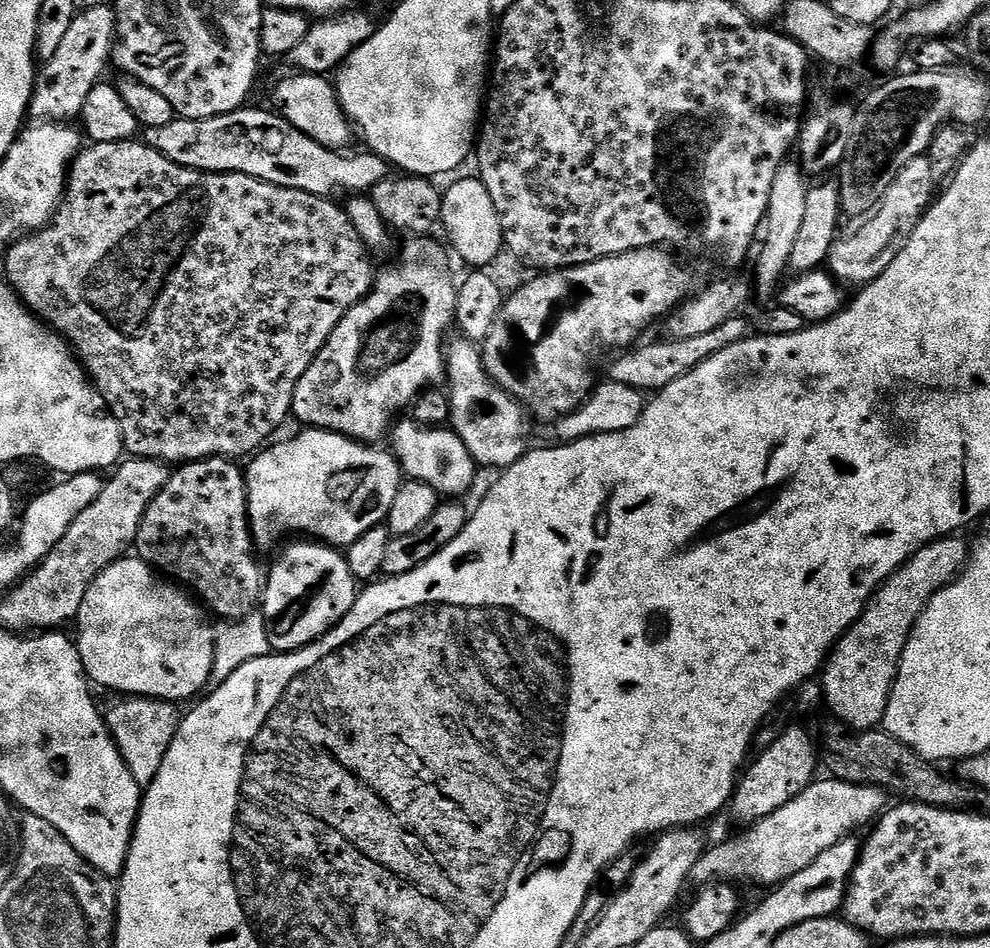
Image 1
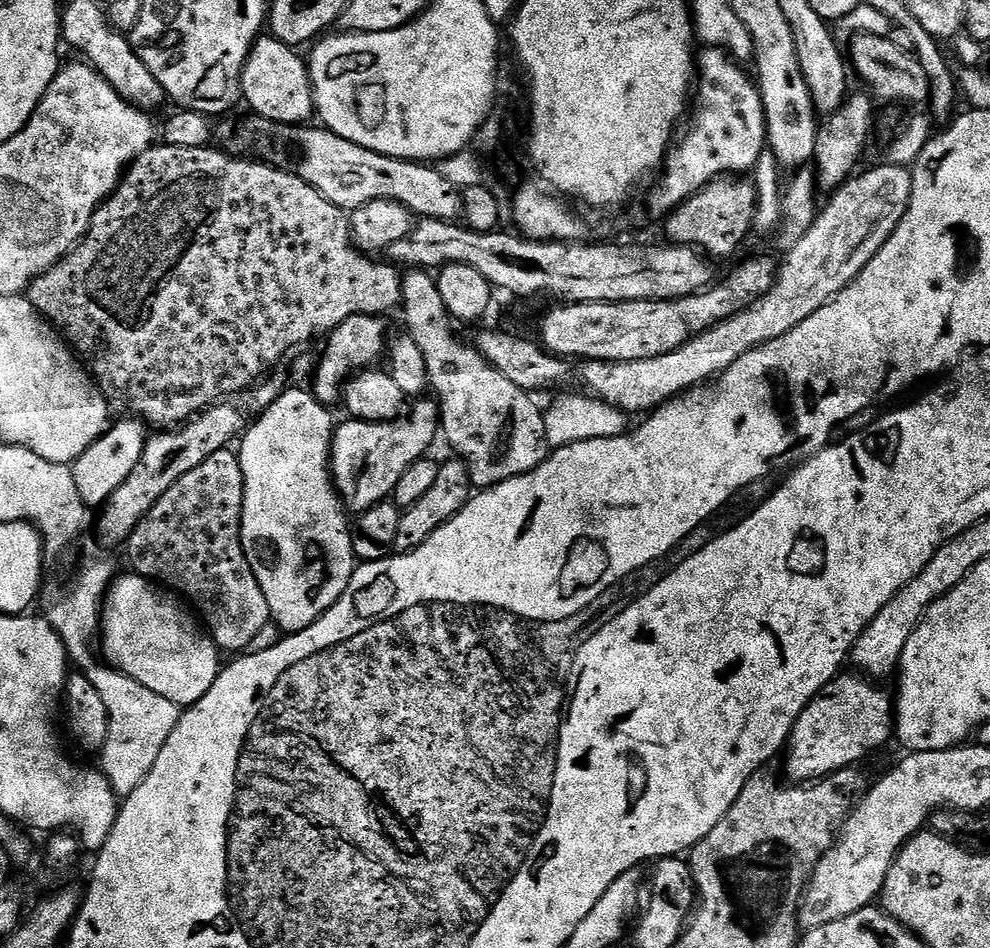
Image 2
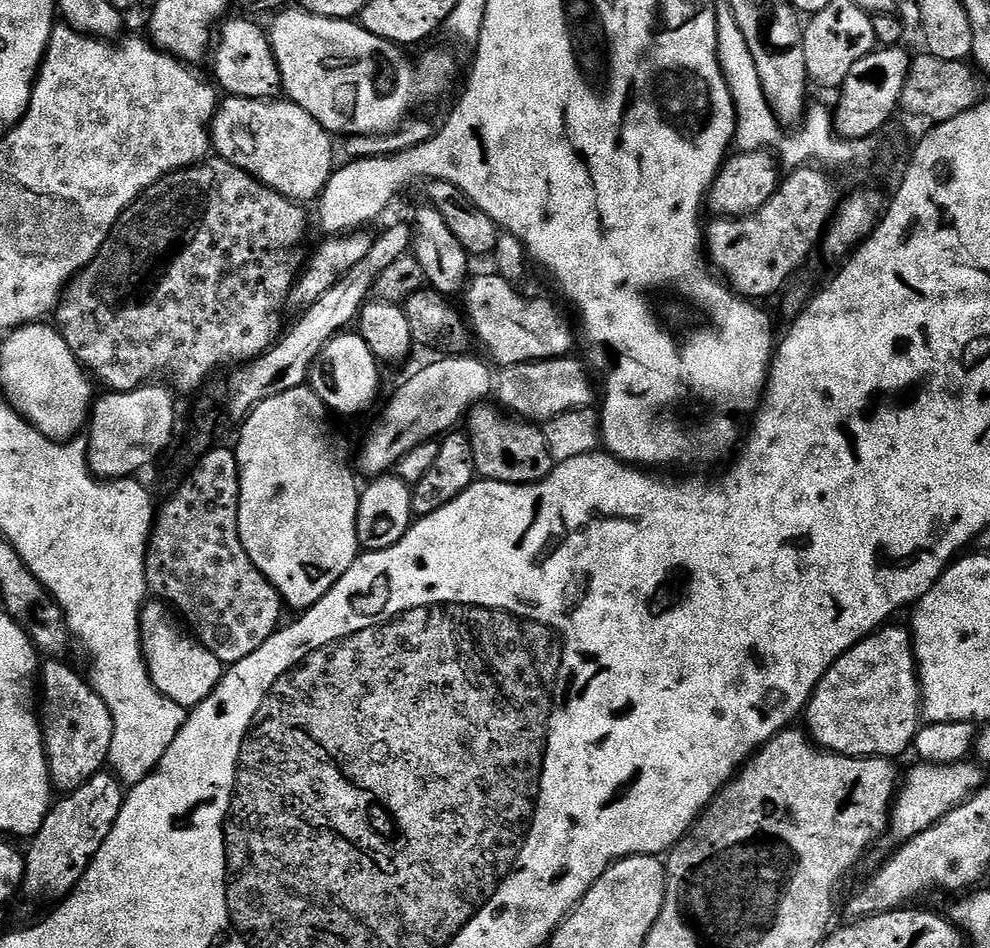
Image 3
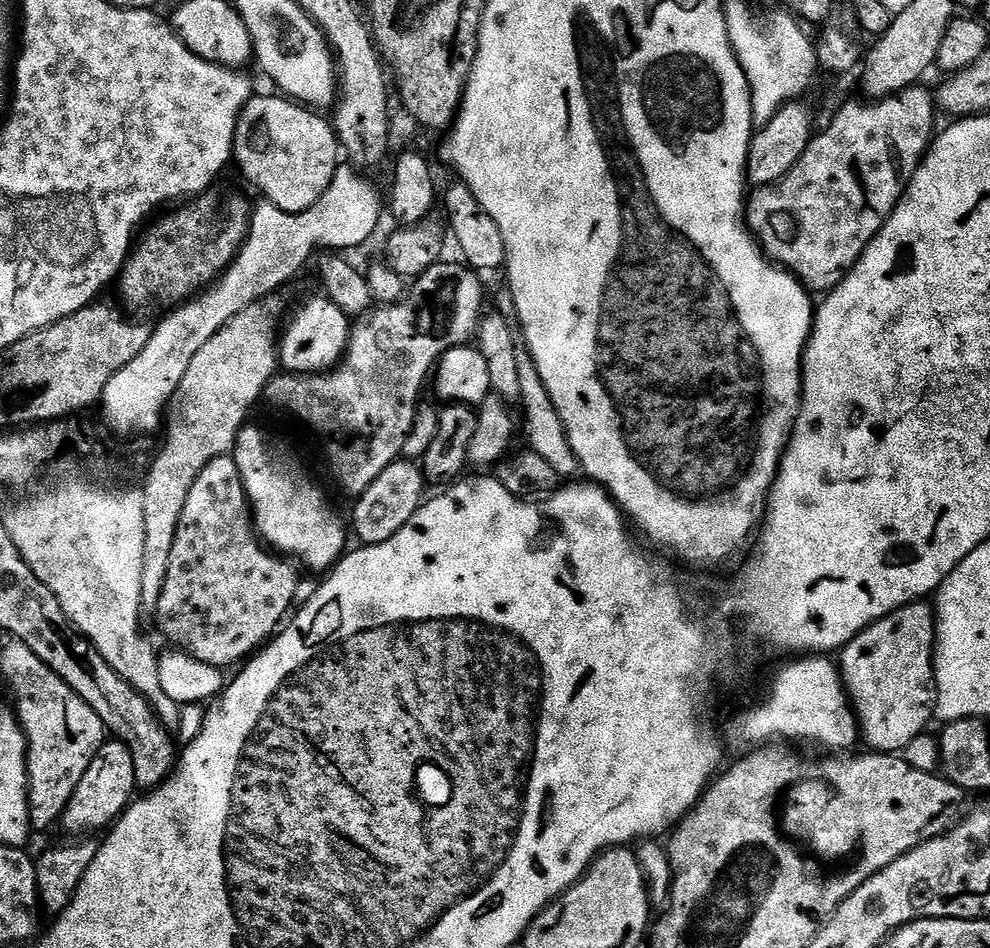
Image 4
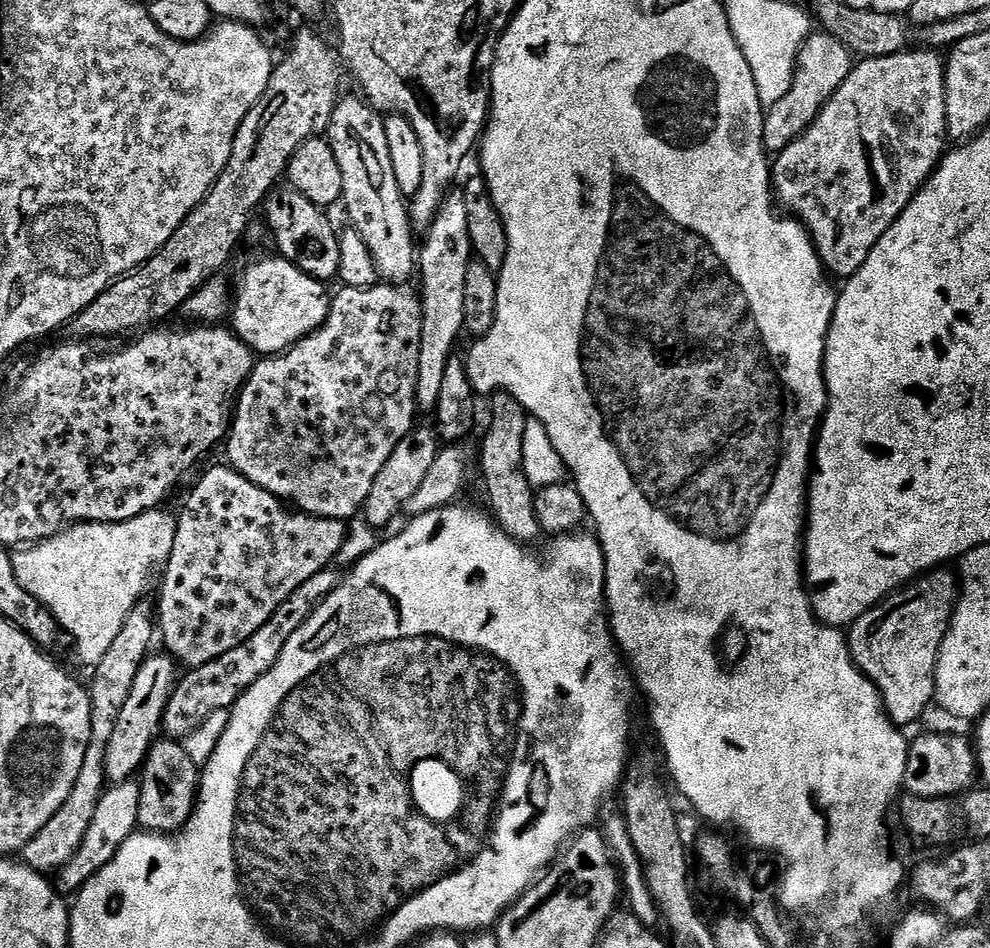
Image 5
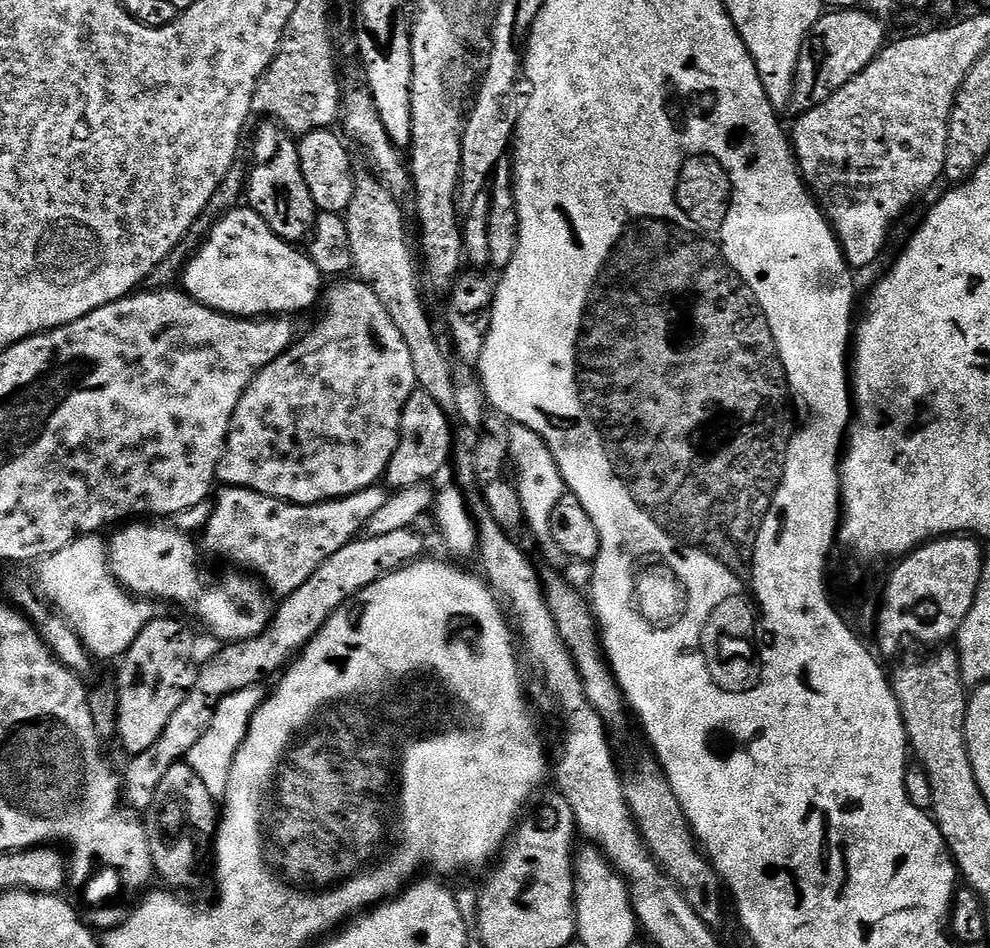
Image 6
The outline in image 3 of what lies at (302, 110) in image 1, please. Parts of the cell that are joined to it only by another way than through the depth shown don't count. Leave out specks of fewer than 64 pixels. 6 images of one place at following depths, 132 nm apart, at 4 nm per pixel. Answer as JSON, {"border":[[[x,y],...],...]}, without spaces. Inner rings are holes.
{"border":[[[232,19],[223,21],[214,44],[214,55],[210,65],[212,64],[213,70],[216,71],[215,83],[221,89],[224,87],[223,91],[230,96],[241,96],[251,100],[273,99],[281,91],[282,85],[269,33],[265,29],[263,32],[252,20]]]}

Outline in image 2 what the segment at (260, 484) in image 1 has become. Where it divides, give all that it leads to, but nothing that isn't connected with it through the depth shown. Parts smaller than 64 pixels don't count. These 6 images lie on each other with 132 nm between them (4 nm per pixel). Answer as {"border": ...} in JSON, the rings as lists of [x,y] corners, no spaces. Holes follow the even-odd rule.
{"border":[[[420,398],[415,401],[416,404],[407,409],[403,414],[396,417],[394,420],[385,420],[383,422],[377,422],[374,420],[353,420],[351,418],[345,419],[345,424],[342,423],[335,429],[335,436],[332,440],[332,452],[331,452],[331,473],[332,478],[335,481],[336,491],[339,492],[340,499],[343,500],[344,507],[349,513],[359,514],[364,512],[368,508],[373,508],[376,504],[383,504],[391,497],[392,492],[398,486],[398,478],[402,478],[402,474],[406,474],[406,470],[416,460],[423,460],[429,455],[428,447],[435,442],[436,436],[438,440],[438,433],[441,431],[440,426],[440,405],[435,399],[428,400],[429,398]]]}

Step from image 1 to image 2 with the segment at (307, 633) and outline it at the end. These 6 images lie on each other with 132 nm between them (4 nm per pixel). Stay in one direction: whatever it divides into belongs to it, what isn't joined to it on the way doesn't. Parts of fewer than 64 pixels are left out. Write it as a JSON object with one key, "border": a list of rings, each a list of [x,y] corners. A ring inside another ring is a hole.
{"border":[[[296,388],[285,389],[266,409],[263,409],[260,418],[249,425],[248,431],[244,433],[238,444],[239,465],[242,466],[244,494],[243,494],[243,516],[242,526],[240,527],[240,537],[243,540],[243,552],[246,554],[247,561],[250,562],[258,584],[262,586],[266,595],[267,605],[270,606],[273,623],[279,625],[281,631],[286,634],[301,632],[306,626],[312,625],[321,614],[332,608],[338,598],[345,593],[346,586],[352,581],[352,576],[356,569],[356,559],[353,554],[352,535],[350,518],[347,509],[344,507],[343,500],[340,499],[339,492],[336,491],[335,481],[331,473],[331,452],[332,440],[335,436],[336,422],[333,422],[329,412],[329,407],[320,402],[319,399],[307,389]]]}

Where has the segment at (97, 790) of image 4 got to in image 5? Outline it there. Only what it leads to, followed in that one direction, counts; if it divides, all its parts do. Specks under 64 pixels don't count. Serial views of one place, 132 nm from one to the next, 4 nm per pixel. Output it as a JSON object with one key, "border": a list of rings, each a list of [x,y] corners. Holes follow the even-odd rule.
{"border":[[[150,654],[145,658],[138,670],[138,678],[134,678],[134,686],[130,686],[130,698],[126,698],[126,706],[122,706],[118,727],[106,750],[106,774],[112,784],[122,784],[133,779],[143,769],[153,744],[157,743],[161,735],[164,711],[178,683],[176,657],[171,654],[163,655]]]}

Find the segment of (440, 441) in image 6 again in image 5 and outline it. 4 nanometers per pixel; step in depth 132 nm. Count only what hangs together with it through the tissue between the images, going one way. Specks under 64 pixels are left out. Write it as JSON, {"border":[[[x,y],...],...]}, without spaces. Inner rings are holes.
{"border":[[[413,427],[411,434],[402,438],[402,442],[398,442],[394,454],[390,454],[390,462],[382,466],[378,478],[374,478],[374,486],[370,486],[370,494],[364,503],[362,516],[372,529],[382,530],[399,512],[405,511],[410,498],[414,498],[418,491],[418,486],[422,486],[430,466],[434,466],[438,451],[437,429],[420,427]]]}

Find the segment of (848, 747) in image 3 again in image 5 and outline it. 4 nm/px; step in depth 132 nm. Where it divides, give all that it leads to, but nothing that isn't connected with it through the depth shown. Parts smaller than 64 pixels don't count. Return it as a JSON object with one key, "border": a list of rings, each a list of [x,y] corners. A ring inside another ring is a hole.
{"border":[[[941,566],[925,572],[922,578],[884,597],[879,604],[875,604],[866,614],[858,617],[847,633],[852,659],[880,691],[884,709],[898,726],[912,724],[915,720],[917,723],[936,699],[936,667],[940,647],[952,625],[956,602],[960,598],[957,573],[955,576],[954,573],[947,572],[948,570],[947,567]]]}

